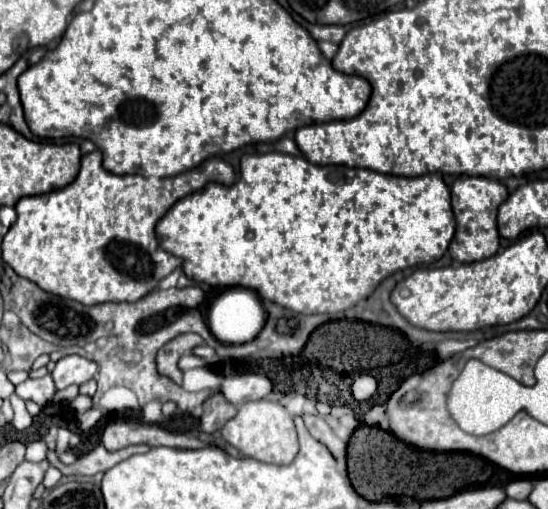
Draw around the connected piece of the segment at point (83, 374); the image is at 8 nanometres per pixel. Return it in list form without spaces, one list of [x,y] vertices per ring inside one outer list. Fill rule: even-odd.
[[[63,356],[57,364],[55,370],[51,372],[53,380],[55,380],[55,388],[67,388],[71,384],[83,384],[87,380],[91,380],[97,374],[97,364],[83,358],[83,356]]]

